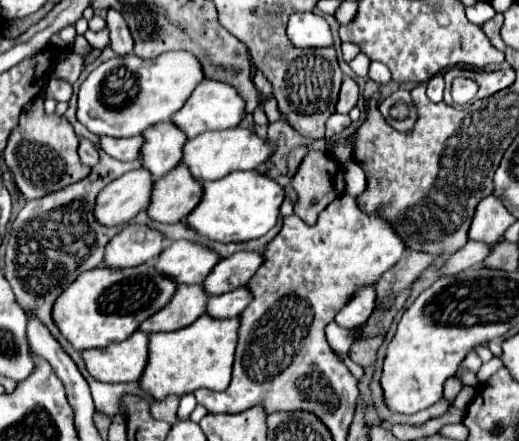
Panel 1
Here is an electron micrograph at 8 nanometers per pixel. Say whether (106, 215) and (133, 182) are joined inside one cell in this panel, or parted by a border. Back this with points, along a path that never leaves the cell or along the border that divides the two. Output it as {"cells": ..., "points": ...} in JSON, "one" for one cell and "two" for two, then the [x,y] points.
{"cells":"one","points":[[119,198]]}

